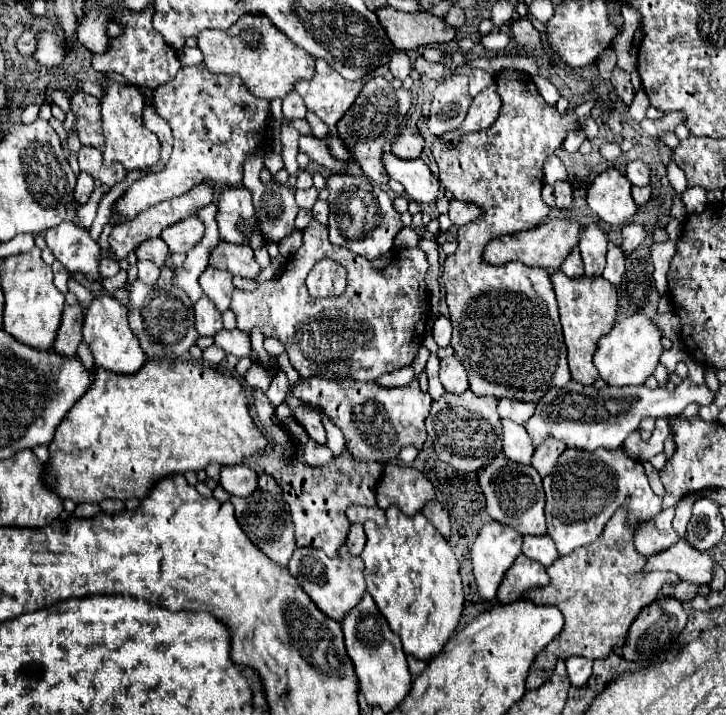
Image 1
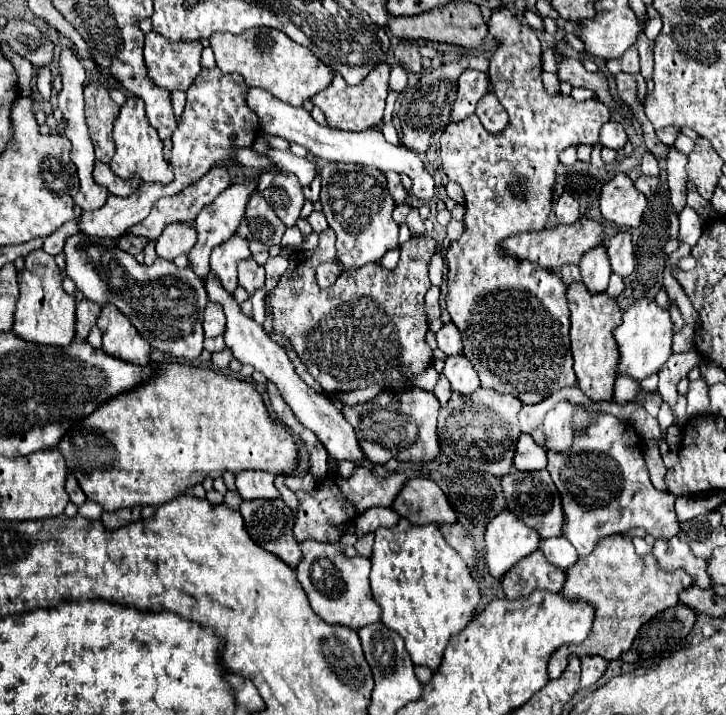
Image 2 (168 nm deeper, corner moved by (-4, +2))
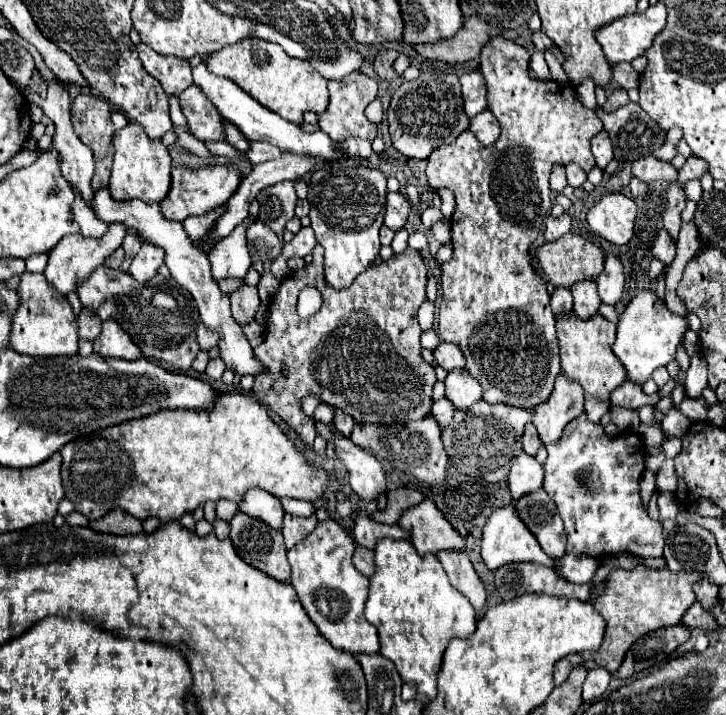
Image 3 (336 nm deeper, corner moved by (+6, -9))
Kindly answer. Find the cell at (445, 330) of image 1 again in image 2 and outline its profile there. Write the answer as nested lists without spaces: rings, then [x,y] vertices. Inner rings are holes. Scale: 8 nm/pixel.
[[[446,323],[438,333],[438,349],[448,357],[448,355],[460,355],[462,353],[462,335],[458,333],[454,323]]]

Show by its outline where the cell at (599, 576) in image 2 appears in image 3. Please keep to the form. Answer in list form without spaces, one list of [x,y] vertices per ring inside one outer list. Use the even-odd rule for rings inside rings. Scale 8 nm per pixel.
[[[636,566],[632,570],[622,570],[616,568],[612,570],[606,580],[604,580],[604,590],[594,596],[590,592],[588,602],[594,604],[594,608],[602,614],[602,618],[606,620],[606,634],[602,640],[602,646],[594,652],[580,652],[580,654],[572,654],[566,658],[560,658],[554,666],[554,684],[562,684],[568,674],[570,668],[580,664],[584,668],[590,666],[602,666],[608,672],[616,672],[624,660],[626,650],[644,634],[656,630],[656,628],[664,628],[664,626],[674,626],[680,622],[680,616],[688,610],[688,606],[694,604],[696,596],[694,596],[694,582],[698,582],[702,576],[700,574],[692,574],[692,572],[672,572],[668,568],[662,570],[650,570],[644,566]]]

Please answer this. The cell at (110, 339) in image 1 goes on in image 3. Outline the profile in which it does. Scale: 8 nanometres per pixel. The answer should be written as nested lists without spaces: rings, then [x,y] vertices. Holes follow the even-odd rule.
[[[106,320],[102,324],[102,332],[94,340],[94,352],[104,358],[120,358],[120,360],[138,360],[140,348],[122,332],[116,320]]]

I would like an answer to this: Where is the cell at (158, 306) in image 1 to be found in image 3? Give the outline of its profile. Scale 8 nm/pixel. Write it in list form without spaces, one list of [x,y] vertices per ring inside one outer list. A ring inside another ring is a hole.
[[[98,266],[84,282],[76,286],[76,294],[82,306],[102,320],[118,318],[118,324],[142,350],[144,358],[178,372],[186,372],[200,352],[196,344],[196,328],[200,324],[200,316],[196,312],[192,296],[184,296],[184,288],[178,286],[178,296],[170,294],[168,290],[170,288],[158,286],[154,280],[140,284],[130,274],[112,270],[108,266]]]

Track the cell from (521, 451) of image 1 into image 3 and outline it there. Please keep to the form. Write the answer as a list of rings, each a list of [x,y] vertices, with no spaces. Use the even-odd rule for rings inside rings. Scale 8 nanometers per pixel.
[[[522,452],[512,460],[510,474],[508,474],[508,486],[512,492],[512,498],[520,498],[528,492],[542,488],[544,470],[542,464],[536,462],[534,456]]]

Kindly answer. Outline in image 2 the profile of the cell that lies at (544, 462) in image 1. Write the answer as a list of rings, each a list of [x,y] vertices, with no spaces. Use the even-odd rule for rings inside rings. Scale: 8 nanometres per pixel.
[[[570,401],[558,403],[544,417],[544,433],[546,433],[546,449],[548,451],[568,451],[572,445],[572,413],[574,405]]]

